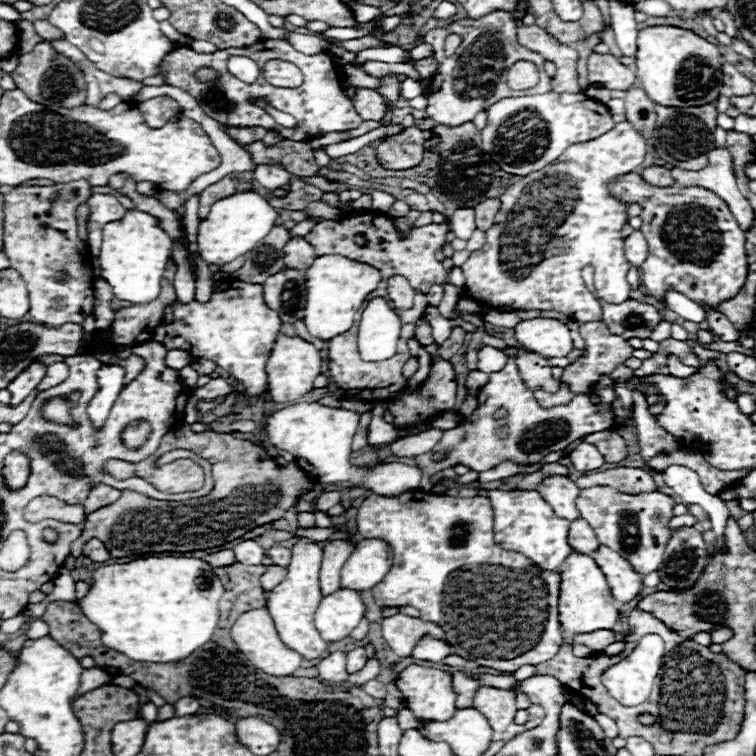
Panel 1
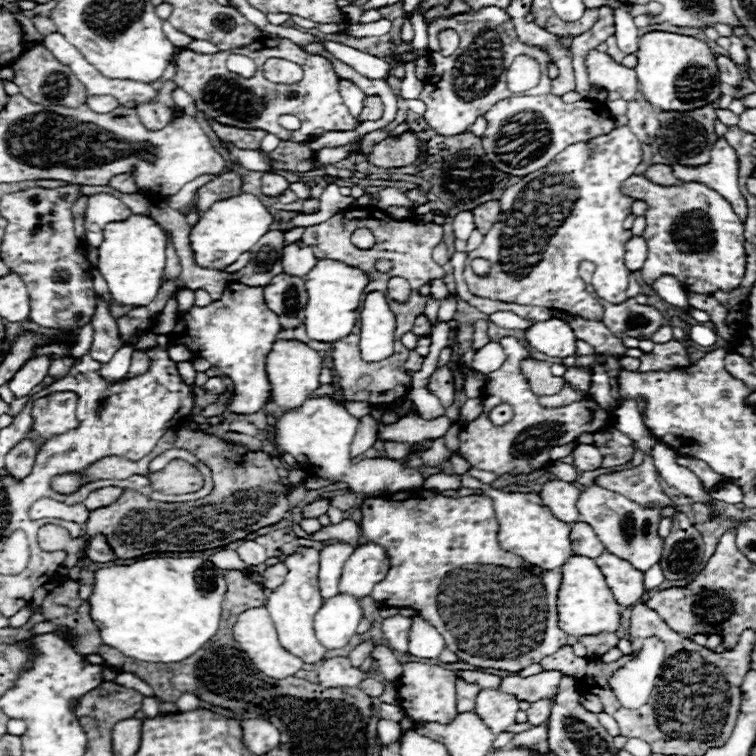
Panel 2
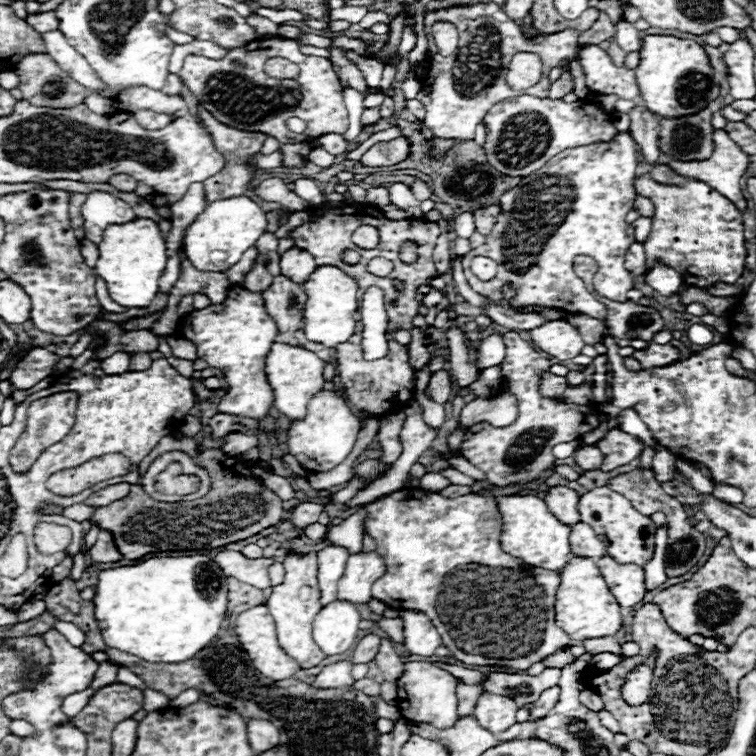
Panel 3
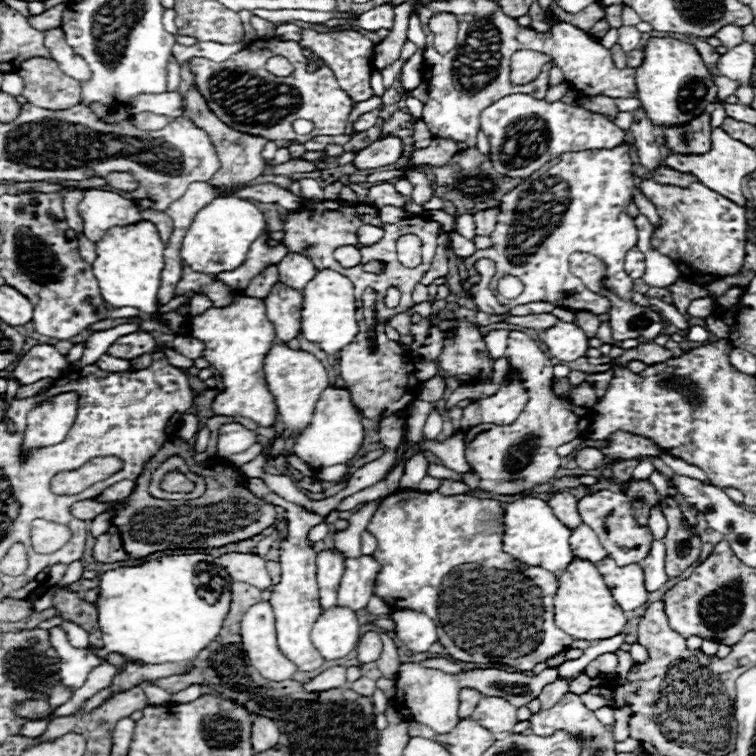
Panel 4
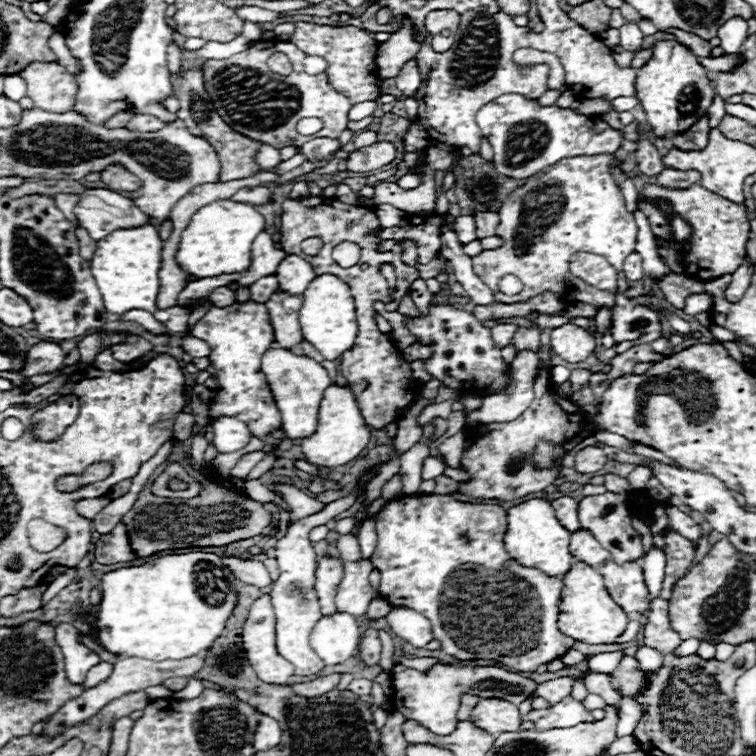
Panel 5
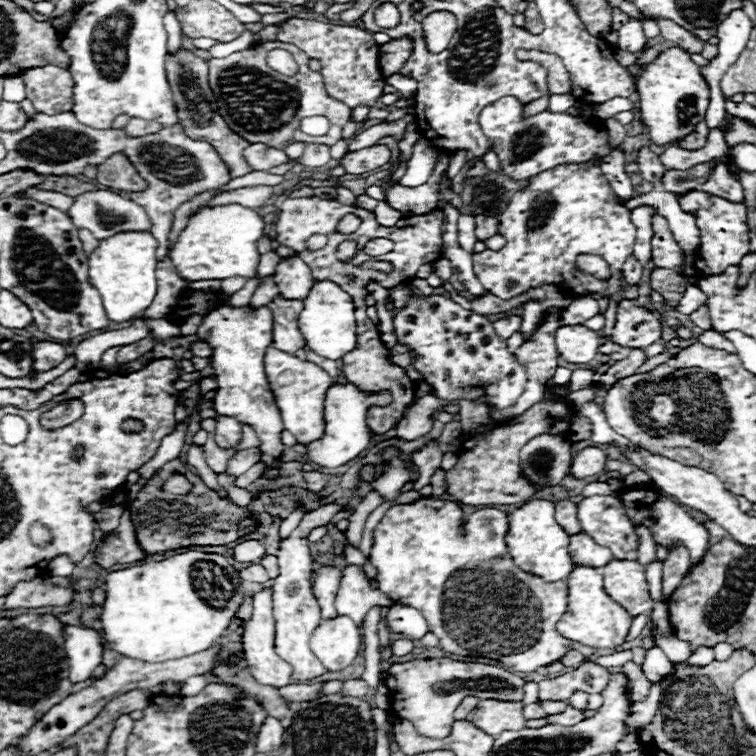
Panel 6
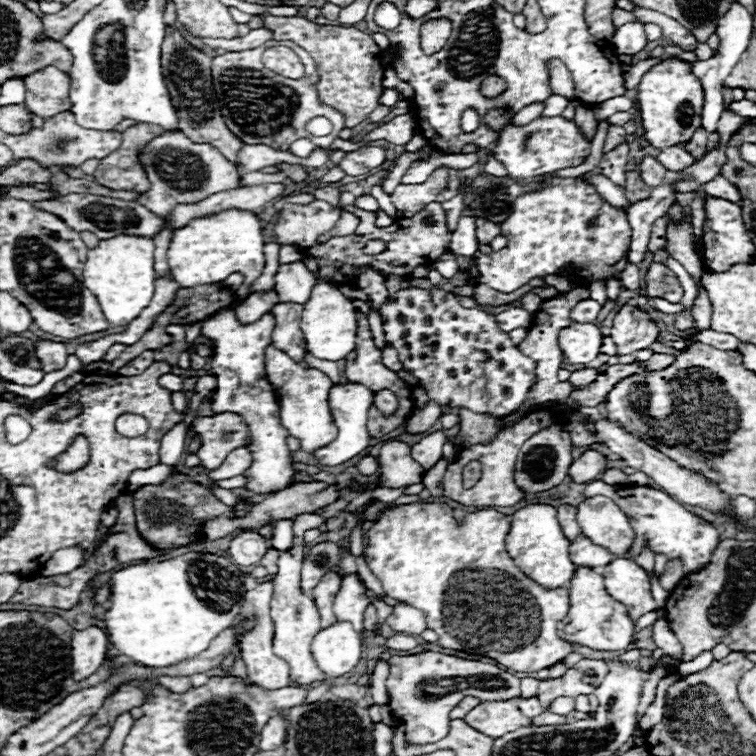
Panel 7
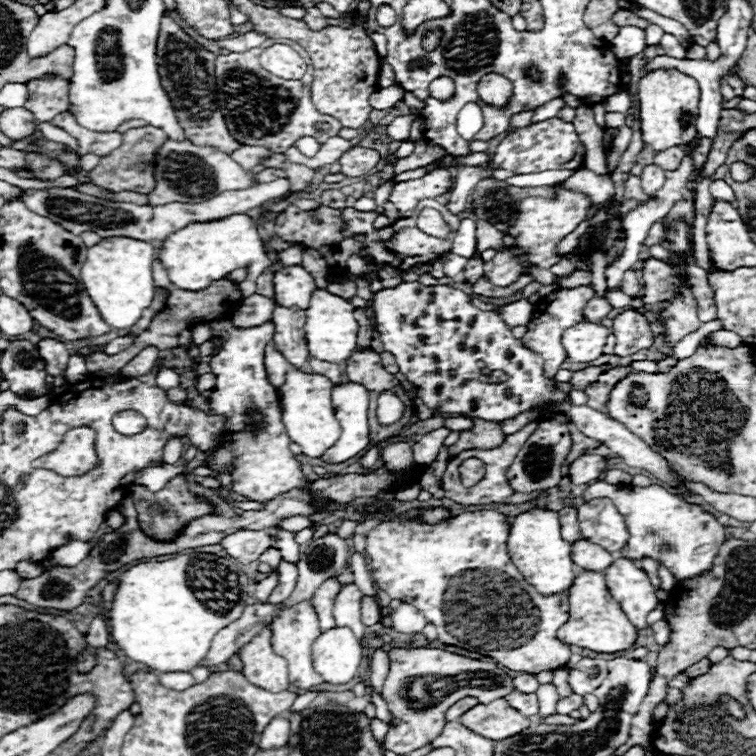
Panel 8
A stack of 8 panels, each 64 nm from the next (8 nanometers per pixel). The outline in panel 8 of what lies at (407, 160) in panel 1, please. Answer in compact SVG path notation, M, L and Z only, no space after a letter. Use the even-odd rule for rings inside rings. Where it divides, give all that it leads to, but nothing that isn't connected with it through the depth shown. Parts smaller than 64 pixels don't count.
M354 146L350 150L346 150L340 156L340 166L342 166L342 174L356 178L356 176L368 176L368 172L378 164L380 156L370 150L370 148L362 148L362 146Z

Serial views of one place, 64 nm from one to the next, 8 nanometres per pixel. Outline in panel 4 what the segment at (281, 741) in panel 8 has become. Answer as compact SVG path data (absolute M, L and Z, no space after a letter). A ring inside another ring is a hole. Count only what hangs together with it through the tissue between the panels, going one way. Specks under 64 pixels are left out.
M256 716L254 724L252 724L252 748L256 752L274 748L278 744L280 738L280 730L274 724L274 720L264 718L264 716Z

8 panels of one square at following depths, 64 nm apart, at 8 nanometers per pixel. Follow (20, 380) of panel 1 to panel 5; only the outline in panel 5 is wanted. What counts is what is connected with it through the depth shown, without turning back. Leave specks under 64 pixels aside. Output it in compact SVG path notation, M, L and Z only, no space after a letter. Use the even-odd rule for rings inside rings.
M38 342L28 350L28 358L24 364L22 374L26 378L58 370L66 358L66 352L60 348L60 344L54 342Z

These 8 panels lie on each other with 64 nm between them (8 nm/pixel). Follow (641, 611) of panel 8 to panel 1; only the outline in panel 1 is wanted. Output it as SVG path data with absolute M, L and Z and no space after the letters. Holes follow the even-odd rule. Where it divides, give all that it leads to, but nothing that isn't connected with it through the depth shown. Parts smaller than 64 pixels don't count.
M600 546L596 554L592 554L596 564L606 576L606 582L612 590L612 596L616 602L626 604L634 600L642 590L642 576L634 572L630 562L626 562L622 556L612 552L606 546Z

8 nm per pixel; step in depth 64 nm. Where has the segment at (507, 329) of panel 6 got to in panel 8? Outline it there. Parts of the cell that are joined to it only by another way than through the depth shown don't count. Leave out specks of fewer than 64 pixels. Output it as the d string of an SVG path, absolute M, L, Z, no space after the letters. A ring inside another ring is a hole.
M516 300L512 304L506 304L502 310L502 320L506 320L506 324L510 324L510 328L520 326L520 324L528 324L532 318L532 304L528 300Z

